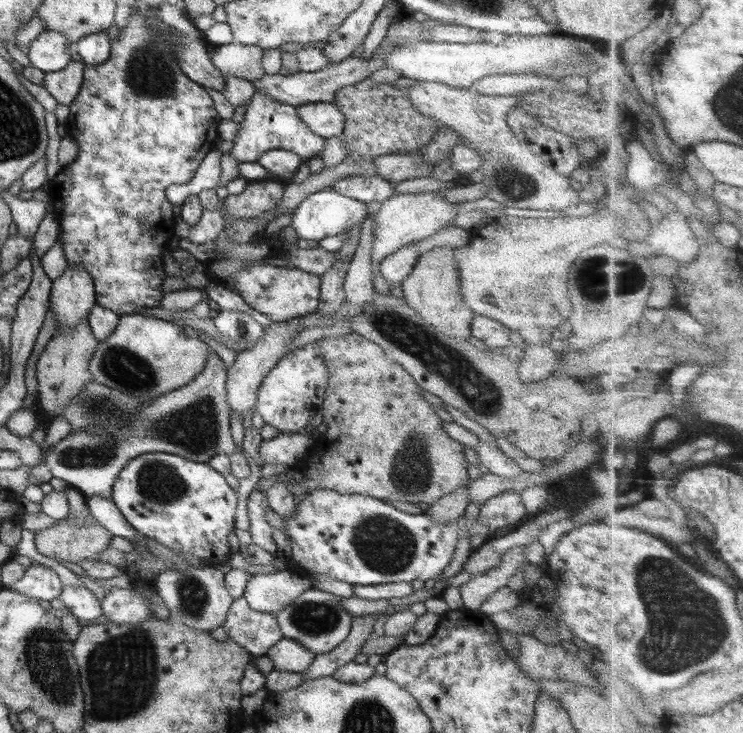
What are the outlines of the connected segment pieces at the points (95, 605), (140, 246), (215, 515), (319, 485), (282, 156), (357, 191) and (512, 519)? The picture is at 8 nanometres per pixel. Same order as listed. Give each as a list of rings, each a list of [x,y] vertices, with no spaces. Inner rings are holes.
[[[64,585],[59,598],[64,602],[68,612],[81,621],[93,623],[103,615],[100,600],[89,588],[84,586]]]
[[[154,7],[152,12],[154,12],[154,16],[146,16],[139,9],[134,9],[128,17],[127,25],[120,30],[119,37],[111,42],[110,58],[98,66],[85,65],[84,82],[80,92],[74,98],[74,102],[69,106],[70,113],[67,119],[64,120],[67,125],[67,136],[76,140],[79,146],[76,161],[62,168],[60,174],[50,181],[48,187],[49,201],[54,207],[53,216],[60,223],[57,228],[59,230],[57,240],[62,241],[64,257],[68,260],[68,266],[81,266],[82,270],[86,270],[94,282],[97,304],[108,310],[113,310],[120,317],[146,310],[146,308],[160,306],[160,300],[163,297],[162,282],[167,278],[162,261],[162,251],[168,248],[169,242],[175,235],[174,223],[176,221],[172,209],[173,205],[166,199],[165,190],[172,184],[187,184],[194,178],[202,160],[208,152],[216,148],[219,138],[218,126],[222,120],[214,109],[212,98],[204,87],[188,78],[183,70],[180,70],[180,66],[176,62],[176,46],[158,34],[156,17],[161,18],[159,8]]]
[[[147,452],[130,460],[120,470],[112,486],[111,498],[128,523],[139,533],[150,538],[149,546],[138,542],[132,544],[132,551],[138,553],[138,559],[154,558],[150,555],[150,552],[154,552],[153,546],[164,545],[172,551],[195,554],[202,561],[208,560],[210,566],[228,562],[232,555],[228,535],[235,528],[238,500],[236,499],[237,492],[226,483],[224,477],[208,463],[194,462],[177,454],[168,454],[168,452]]]
[[[346,333],[342,337],[326,337],[316,341],[316,344],[320,346],[322,350],[321,357],[324,358],[324,366],[328,368],[328,383],[326,383],[326,391],[324,391],[325,398],[322,401],[321,413],[322,421],[326,424],[327,433],[325,436],[319,436],[314,439],[316,450],[319,450],[318,454],[307,456],[302,461],[298,462],[294,468],[290,466],[283,472],[286,477],[280,483],[284,483],[286,488],[298,497],[304,493],[308,493],[314,489],[328,489],[335,490],[340,494],[361,494],[372,498],[380,499],[384,502],[392,502],[392,500],[400,500],[400,502],[426,502],[426,504],[434,504],[438,498],[446,496],[446,494],[452,494],[456,492],[458,488],[466,486],[471,480],[468,475],[469,463],[466,461],[464,455],[463,444],[460,444],[457,440],[454,440],[450,435],[445,432],[443,428],[442,418],[436,415],[432,405],[428,403],[422,395],[420,395],[420,385],[414,381],[414,377],[410,376],[404,367],[396,362],[393,358],[390,358],[382,347],[378,346],[375,342],[370,342],[367,338],[360,336],[356,333]]]
[[[277,149],[261,154],[257,163],[274,175],[276,180],[289,184],[293,183],[297,171],[304,162],[297,154]]]
[[[362,175],[348,176],[336,180],[331,188],[335,192],[347,198],[352,198],[364,203],[385,202],[396,193],[396,187],[392,187],[390,182],[382,179],[378,175],[370,175],[368,177]]]
[[[504,492],[490,498],[480,506],[479,512],[482,522],[490,528],[490,534],[504,530],[508,526],[514,528],[514,524],[518,524],[526,515],[526,507],[518,492]]]

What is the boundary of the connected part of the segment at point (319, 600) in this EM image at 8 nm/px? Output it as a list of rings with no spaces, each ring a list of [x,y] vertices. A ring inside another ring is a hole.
[[[312,588],[304,591],[290,605],[275,614],[283,637],[298,642],[314,655],[334,650],[349,636],[353,616],[348,614],[341,603],[341,597],[330,592]]]

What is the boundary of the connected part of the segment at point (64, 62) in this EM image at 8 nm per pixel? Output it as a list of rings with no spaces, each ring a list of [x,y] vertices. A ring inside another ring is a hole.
[[[46,29],[30,44],[28,58],[34,68],[44,72],[58,72],[70,63],[72,44],[66,34]]]

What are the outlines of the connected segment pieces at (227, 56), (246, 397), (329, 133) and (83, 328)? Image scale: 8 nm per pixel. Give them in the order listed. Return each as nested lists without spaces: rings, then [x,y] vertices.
[[[232,42],[218,47],[218,51],[211,56],[211,61],[225,78],[238,76],[255,81],[266,75],[262,70],[263,56],[264,49],[260,46],[246,46]]]
[[[304,317],[292,318],[286,320],[286,322],[272,322],[270,326],[266,326],[264,335],[255,342],[250,350],[246,349],[238,352],[234,364],[227,367],[226,388],[228,390],[230,415],[238,414],[242,417],[242,414],[247,413],[250,409],[255,409],[254,404],[258,400],[258,389],[264,382],[268,372],[284,356],[286,345],[290,345],[298,337],[298,333],[302,333],[302,330],[300,330],[300,321],[302,319]]]
[[[314,102],[297,107],[300,120],[322,139],[340,137],[345,130],[346,116],[334,102]]]
[[[86,318],[76,324],[76,327],[72,327],[72,331],[68,333],[55,330],[53,337],[44,347],[36,363],[36,378],[39,403],[49,416],[49,421],[56,420],[56,417],[61,414],[61,409],[70,404],[70,399],[76,397],[78,391],[88,381],[92,381],[92,374],[88,367],[98,341]]]

